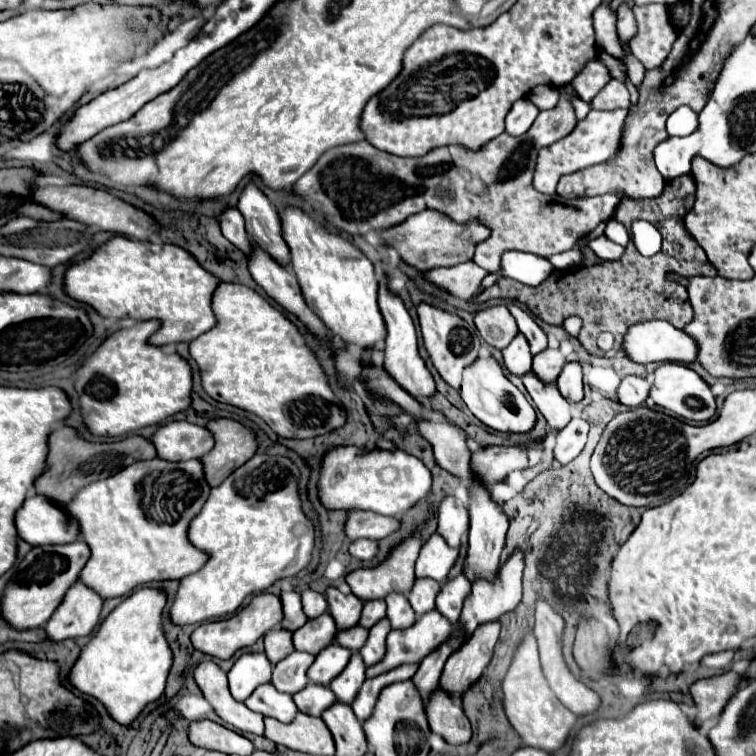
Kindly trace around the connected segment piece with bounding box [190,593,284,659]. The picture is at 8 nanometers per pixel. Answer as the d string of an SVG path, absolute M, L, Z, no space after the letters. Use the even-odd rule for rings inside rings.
M260 593L250 601L250 605L246 605L240 613L232 615L230 619L208 621L208 623L198 625L190 639L192 639L192 645L198 651L202 651L206 655L212 655L212 657L218 657L218 659L230 659L242 647L250 647L260 637L264 637L274 625L278 625L282 621L282 617L284 617L284 613L282 613L280 599L272 593Z

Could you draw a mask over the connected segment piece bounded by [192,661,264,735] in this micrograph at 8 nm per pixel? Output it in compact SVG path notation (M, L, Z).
M198 663L198 667L192 671L192 677L200 687L204 699L212 705L214 713L224 723L242 733L264 735L264 717L250 711L244 703L236 701L228 689L224 689L224 671L216 663Z

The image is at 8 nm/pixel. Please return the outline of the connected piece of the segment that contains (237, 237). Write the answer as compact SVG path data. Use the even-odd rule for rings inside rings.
M228 209L224 211L224 215L220 217L220 227L222 227L222 235L234 243L244 255L252 253L252 243L244 231L244 219L240 215L238 209Z

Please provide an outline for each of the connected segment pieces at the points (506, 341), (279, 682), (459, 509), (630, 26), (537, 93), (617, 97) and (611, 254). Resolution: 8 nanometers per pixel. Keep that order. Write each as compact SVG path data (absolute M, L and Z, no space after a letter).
M498 305L498 307L488 307L488 309L482 309L474 315L474 323L476 323L476 329L480 333L480 337L496 347L496 349L504 349L510 345L510 341L518 335L518 327L516 327L516 321L514 317L510 315L510 311L504 307L504 305Z
M292 651L286 659L282 659L282 663L278 663L274 667L270 683L278 691L294 695L296 691L300 691L308 685L306 671L312 665L312 661L314 661L314 655L302 653L302 651Z
M444 497L438 507L438 533L450 547L460 547L468 531L468 509L456 497Z
M622 3L618 7L618 37L622 39L622 43L630 43L630 39L638 33L636 29L636 19L634 19L634 13L632 9L626 7L626 3Z
M538 85L538 87L534 87L534 91L530 91L528 99L530 99L540 111L554 109L556 103L558 103L558 89L554 89L554 87L550 87L550 85Z
M610 79L604 89L592 99L594 109L628 109L630 107L630 93L624 83Z
M604 234L590 241L588 246L595 254L607 261L618 260L624 253L624 248L610 241Z

